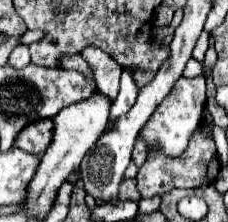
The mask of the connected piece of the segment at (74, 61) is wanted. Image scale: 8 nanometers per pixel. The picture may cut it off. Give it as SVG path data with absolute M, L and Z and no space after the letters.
M63 56L61 68L75 68L77 72L81 72L83 76L89 76L93 80L93 72L91 72L89 64L81 56Z

